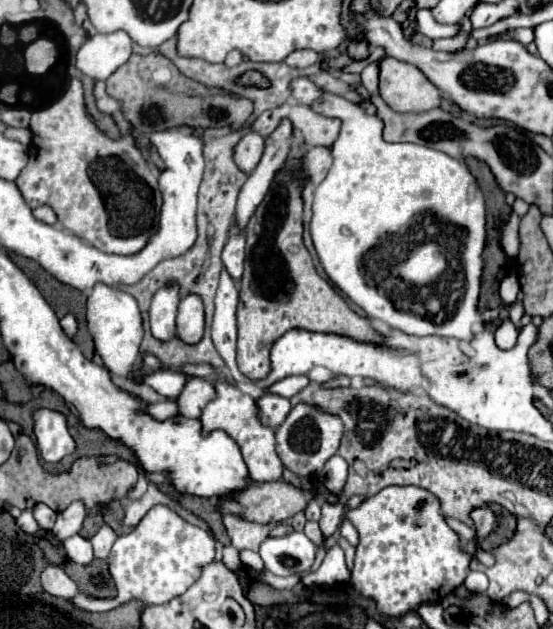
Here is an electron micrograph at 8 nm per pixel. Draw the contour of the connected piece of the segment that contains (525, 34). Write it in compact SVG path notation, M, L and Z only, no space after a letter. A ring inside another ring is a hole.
M514 29L514 31L506 31L500 35L500 39L514 39L520 41L524 45L528 45L532 41L532 29Z

